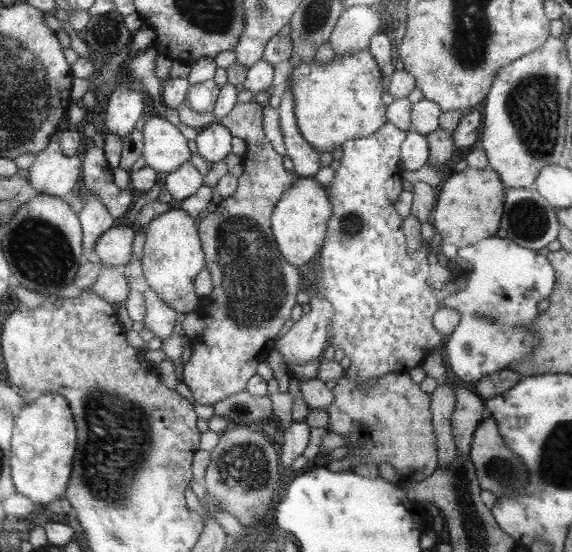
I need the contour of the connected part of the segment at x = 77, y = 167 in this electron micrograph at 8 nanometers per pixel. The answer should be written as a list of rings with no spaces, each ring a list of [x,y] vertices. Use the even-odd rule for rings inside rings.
[[[60,133],[54,134],[50,146],[36,155],[35,163],[28,170],[28,184],[40,195],[64,198],[81,185],[83,159],[65,156],[60,138]]]

